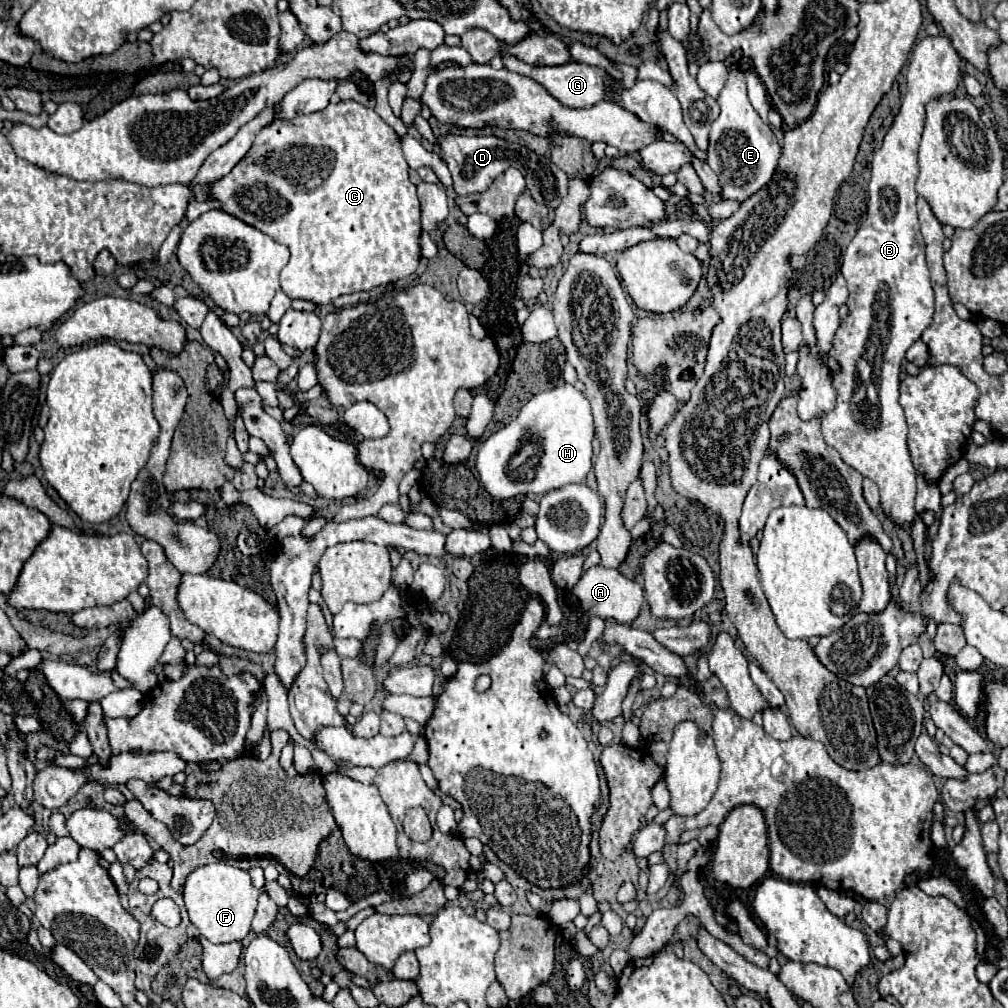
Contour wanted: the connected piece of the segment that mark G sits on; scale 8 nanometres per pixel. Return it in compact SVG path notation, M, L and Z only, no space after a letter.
M501 51L501 57L503 57L503 65L509 71L515 71L519 75L527 73L531 79L541 83L549 91L549 95L553 95L561 105L565 105L569 109L593 107L595 103L605 99L605 75L607 73L599 67L591 67L591 65L585 65L585 63L565 63L565 65L559 65L559 67L535 67L535 65L527 65L527 63L511 57L511 55L505 55L503 51Z

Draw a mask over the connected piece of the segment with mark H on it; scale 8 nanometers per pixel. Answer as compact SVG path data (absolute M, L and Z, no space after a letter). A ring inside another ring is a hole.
M561 385L551 391L537 393L535 397L529 399L527 405L523 405L517 419L513 419L509 425L505 425L503 429L499 429L497 433L493 433L489 439L485 439L481 443L479 453L477 453L477 465L475 465L477 473L479 473L479 481L493 499L511 499L515 495L525 495L525 493L543 495L543 493L547 493L551 489L559 489L567 483L581 483L581 481L585 481L585 475L591 469L591 455L593 455L591 441L593 441L593 415L591 415L591 405L581 391L577 391L573 385ZM529 439L539 443L539 451L541 451L539 463L533 467L533 479L519 479L511 471L505 473L505 467L509 467L509 459L515 457L519 453L521 445L525 445L525 441L529 441Z

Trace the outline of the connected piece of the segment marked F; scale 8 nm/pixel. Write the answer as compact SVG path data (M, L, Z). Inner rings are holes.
M221 861L193 871L183 885L183 897L191 923L205 939L209 939L211 943L233 943L243 941L251 931L259 889L253 887L247 871Z

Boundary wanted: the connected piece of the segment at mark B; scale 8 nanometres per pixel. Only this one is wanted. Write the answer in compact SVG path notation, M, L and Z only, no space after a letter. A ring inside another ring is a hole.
M947 35L923 37L915 49L907 71L907 95L903 99L901 111L897 113L893 127L883 139L881 149L873 155L873 171L869 181L869 203L867 203L867 217L861 221L861 227L853 241L849 243L841 275L847 279L849 285L849 315L841 319L841 325L833 339L831 355L841 363L841 371L833 373L833 383L837 389L837 407L835 411L823 415L823 437L825 443L839 451L843 461L857 469L863 477L869 477L877 483L881 493L881 507L885 515L895 525L913 523L915 519L915 467L909 457L907 449L907 423L903 409L899 405L899 373L901 361L905 359L907 349L921 337L921 333L931 325L933 319L933 289L929 281L929 271L925 265L925 243L920 233L915 209L915 177L919 173L917 165L917 149L921 141L923 121L925 121L925 103L937 99L939 95L953 93L959 83L961 75L961 55L953 47ZM875 385L875 399L867 401L867 389Z

